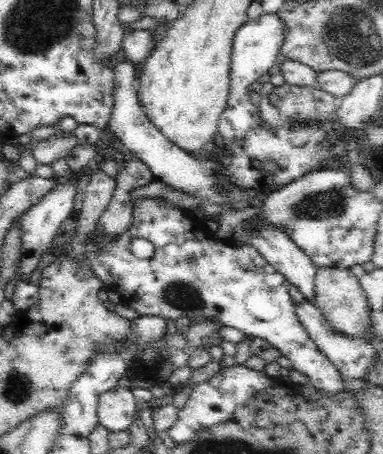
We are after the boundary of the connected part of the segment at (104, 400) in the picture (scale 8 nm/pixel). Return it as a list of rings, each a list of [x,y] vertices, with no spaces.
[[[112,387],[108,392],[100,394],[97,405],[99,423],[109,432],[126,432],[132,421],[136,419],[135,394],[131,389]]]

